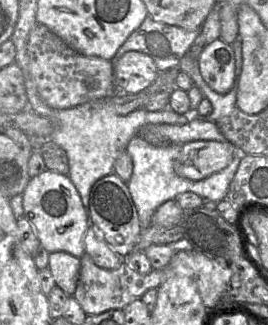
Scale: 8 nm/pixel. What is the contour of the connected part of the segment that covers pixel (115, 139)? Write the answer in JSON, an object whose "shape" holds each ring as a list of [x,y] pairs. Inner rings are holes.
{"shape":[[[32,77],[25,78],[25,88],[28,108],[49,118],[54,124],[49,140],[66,152],[69,164],[67,176],[77,189],[87,214],[92,186],[101,178],[113,173],[116,160],[123,151],[126,151],[127,144],[140,129],[155,124],[185,125],[191,119],[191,113],[180,115],[172,109],[151,112],[140,108],[120,116],[113,112],[111,106],[105,104],[106,100],[89,102],[68,109],[53,109],[40,97]]]}

